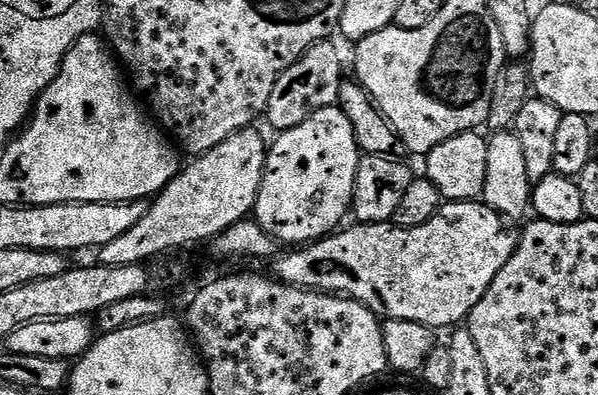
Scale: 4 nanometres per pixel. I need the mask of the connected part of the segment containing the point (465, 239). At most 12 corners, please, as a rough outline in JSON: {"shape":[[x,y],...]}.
{"shape":[[489,205],[276,255],[288,288],[462,325],[515,253]]}

